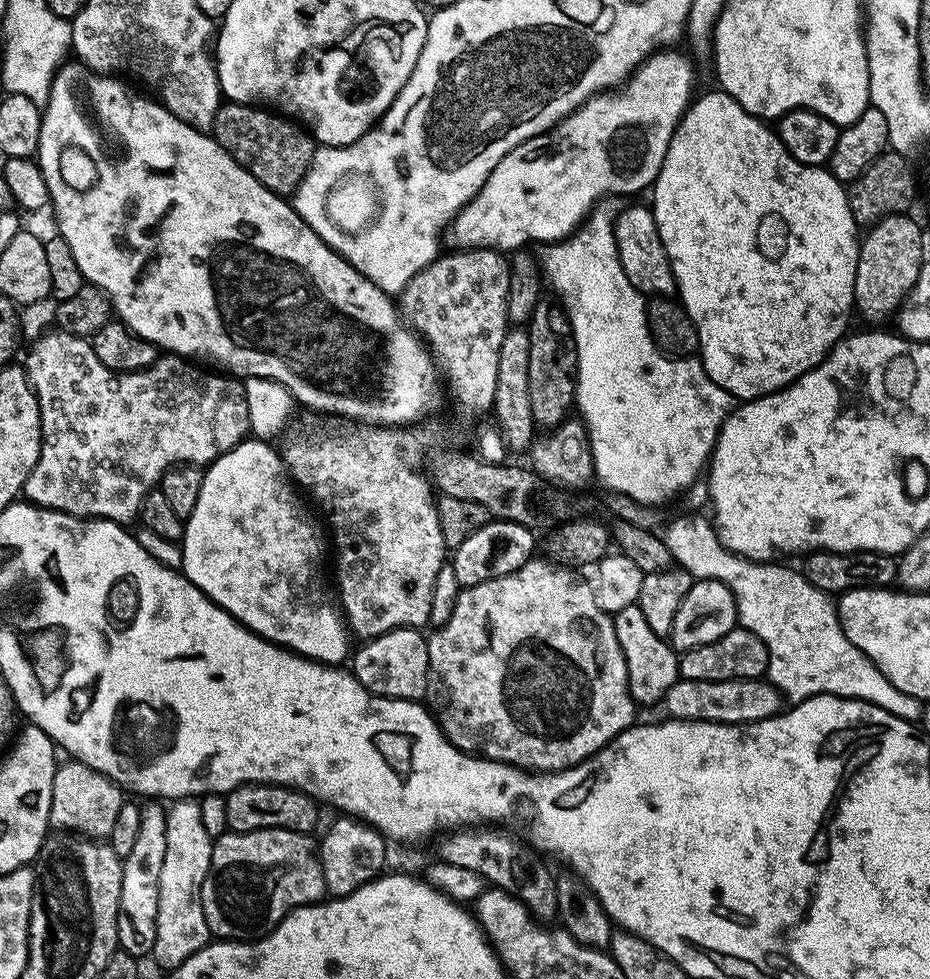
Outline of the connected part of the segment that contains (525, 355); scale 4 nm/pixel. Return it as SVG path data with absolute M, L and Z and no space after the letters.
M509 327L502 338L502 350L498 350L498 382L494 386L490 412L496 415L494 424L504 440L505 449L509 453L527 453L538 436L534 410L530 410L530 338L527 327Z

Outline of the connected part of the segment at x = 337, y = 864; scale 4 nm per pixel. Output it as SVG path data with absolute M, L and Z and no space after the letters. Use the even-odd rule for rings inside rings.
M340 814L337 821L330 831L326 833L319 841L318 851L320 854L320 865L324 875L324 886L329 897L348 896L354 890L366 886L371 880L385 871L384 863L388 860L388 848L386 837L384 837L377 828L371 824L365 824L364 821L356 819L354 816L345 816Z

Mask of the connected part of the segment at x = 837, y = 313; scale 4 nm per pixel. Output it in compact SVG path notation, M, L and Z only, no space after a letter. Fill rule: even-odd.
M715 91L708 92L705 96L697 95L689 104L684 117L680 119L676 133L670 138L662 170L650 189L650 207L656 219L658 234L662 238L662 246L666 246L666 254L672 263L678 299L698 330L698 356L703 363L704 372L710 374L710 378L714 378L714 382L718 382L722 390L726 390L737 401L743 402L756 400L759 396L787 388L802 374L818 367L828 357L829 350L844 339L849 331L848 315L853 315L856 303L854 274L858 266L860 240L858 225L850 214L845 185L835 180L827 167L798 162L798 158L794 158L790 150L786 150L786 146L780 140L779 131L771 123L747 112L727 92Z

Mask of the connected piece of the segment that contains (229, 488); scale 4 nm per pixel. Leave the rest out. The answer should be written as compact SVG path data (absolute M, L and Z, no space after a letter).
M245 438L241 440L238 446L234 446L229 452L222 454L217 460L207 465L204 481L202 482L202 494L198 494L198 506L194 506L194 510L188 515L184 525L184 539L182 541L184 562L182 571L188 577L190 583L198 586L218 606L225 608L235 620L239 620L250 631L258 633L263 640L268 640L272 644L278 644L281 648L288 649L289 652L297 652L297 654L305 656L308 660L317 660L320 664L343 665L350 656L350 648L348 652L350 629L342 615L341 609L338 607L337 601L334 599L333 593L331 596L324 589L324 563L327 560L329 563L330 560L330 544L326 539L325 525L321 521L320 525L316 521L317 513L315 511L312 513L304 505L305 497L301 495L292 477L288 475L288 470L284 466L281 453L277 449L275 452L270 445L263 444L260 440L252 439Z

